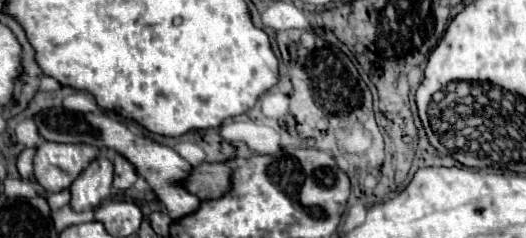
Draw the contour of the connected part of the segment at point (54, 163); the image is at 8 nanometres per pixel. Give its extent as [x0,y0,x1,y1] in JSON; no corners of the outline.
[35,142,97,192]

